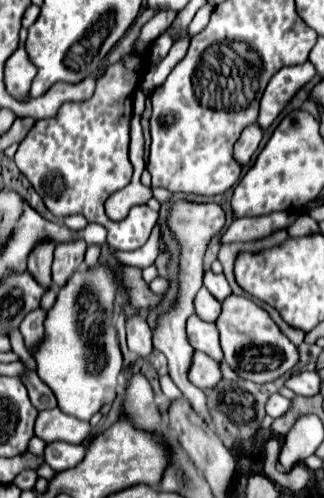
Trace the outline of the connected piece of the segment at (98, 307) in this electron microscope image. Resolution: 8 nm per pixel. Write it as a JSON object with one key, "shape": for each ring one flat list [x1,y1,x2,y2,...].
{"shape":[[105,266,91,268,91,270,77,270,71,276,71,280,61,288,55,306,47,312,45,340,35,352,37,374,55,392,59,408,71,416,77,416,83,422,89,422,95,412,99,412,105,404,111,404,117,396,117,376,123,366,117,332,115,332,115,326,111,326,113,300,117,292,119,292,119,278,115,270]]}

